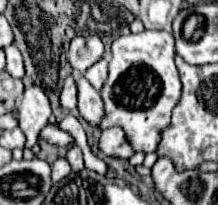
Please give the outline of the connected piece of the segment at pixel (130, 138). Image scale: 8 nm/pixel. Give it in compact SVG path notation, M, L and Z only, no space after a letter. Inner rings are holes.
M145 30L141 34L125 34L113 40L111 44L111 62L109 62L109 78L101 88L101 98L105 102L105 118L101 120L101 128L121 126L125 130L127 142L135 152L155 152L161 140L161 134L171 126L171 112L181 98L181 80L175 68L175 42L173 36L165 30Z

